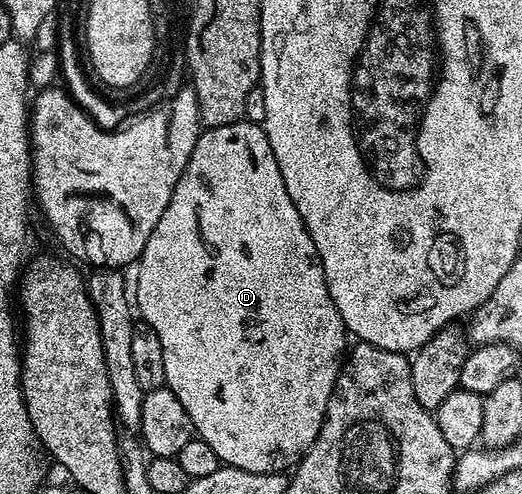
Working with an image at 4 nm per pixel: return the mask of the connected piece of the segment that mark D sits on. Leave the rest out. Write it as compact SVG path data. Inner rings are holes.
M242 120L226 126L202 129L191 152L191 160L187 160L187 168L179 184L175 184L175 192L163 216L159 216L155 232L151 232L143 248L135 266L136 270L135 306L139 311L140 321L142 318L145 321L142 323L152 330L153 334L159 336L159 344L163 344L165 386L171 392L175 392L175 396L179 396L179 404L187 408L187 416L191 416L196 437L207 440L207 444L211 444L211 452L215 452L215 456L219 456L221 463L227 466L255 473L279 473L296 467L319 436L319 428L325 419L328 401L331 400L332 390L337 383L337 375L341 373L343 355L347 350L347 331L335 308L335 300L331 300L325 269L319 260L315 244L306 232L291 196L287 196L283 172L279 172L275 152L260 125Z

